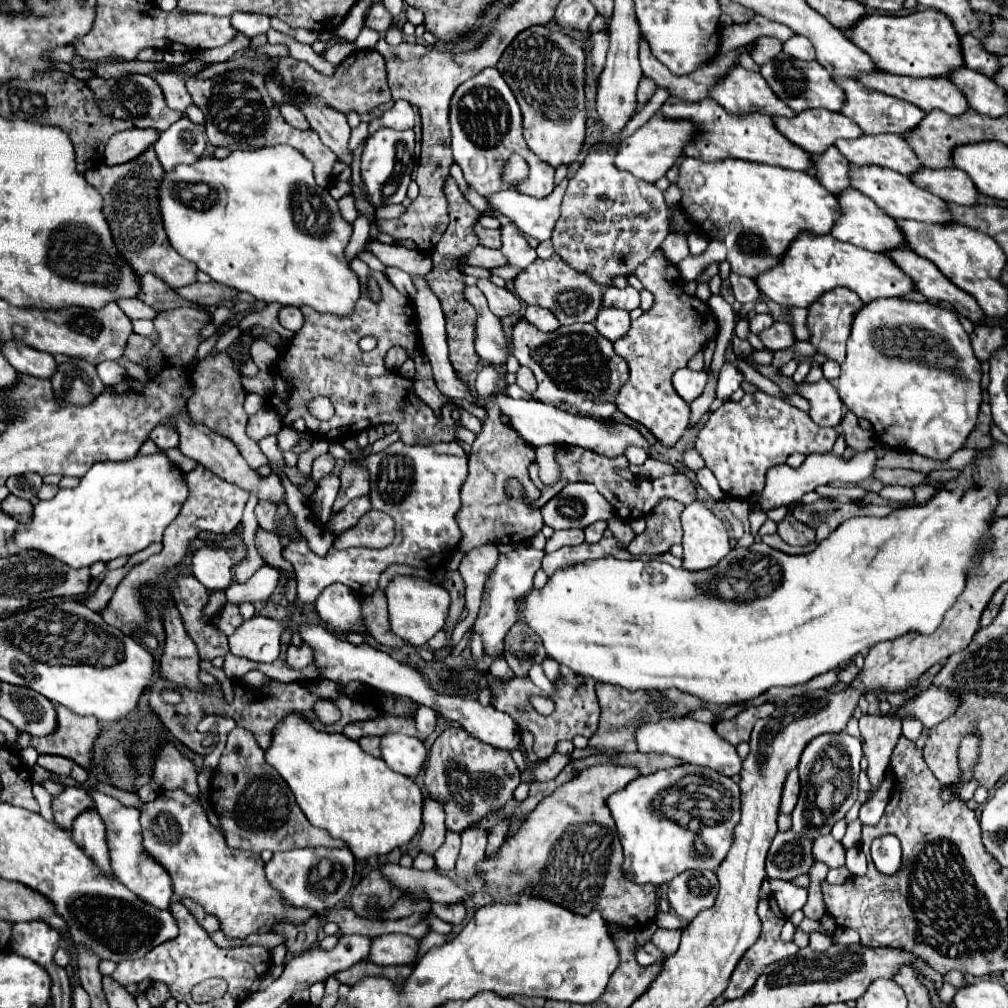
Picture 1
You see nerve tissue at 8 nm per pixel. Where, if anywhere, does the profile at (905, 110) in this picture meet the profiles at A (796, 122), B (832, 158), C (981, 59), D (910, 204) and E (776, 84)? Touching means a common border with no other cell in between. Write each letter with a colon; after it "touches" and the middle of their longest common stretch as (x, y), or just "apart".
A: touches (852, 121)
B: apart
C: apart
D: apart
E: touches (840, 89)

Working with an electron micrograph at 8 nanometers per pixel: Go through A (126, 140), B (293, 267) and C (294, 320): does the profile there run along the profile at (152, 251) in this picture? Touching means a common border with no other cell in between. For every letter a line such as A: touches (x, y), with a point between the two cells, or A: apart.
A: touches (129, 159)
B: touches (166, 232)
C: apart

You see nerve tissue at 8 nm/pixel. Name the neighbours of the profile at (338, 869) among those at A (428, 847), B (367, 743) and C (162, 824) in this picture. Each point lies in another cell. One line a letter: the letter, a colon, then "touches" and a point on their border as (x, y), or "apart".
A: apart
B: apart
C: touches (281, 896)

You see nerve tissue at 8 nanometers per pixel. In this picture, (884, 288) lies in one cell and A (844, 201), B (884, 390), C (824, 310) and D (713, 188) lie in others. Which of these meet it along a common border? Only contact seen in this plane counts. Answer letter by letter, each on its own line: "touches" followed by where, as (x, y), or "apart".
A: touches (854, 244)
B: touches (883, 297)
C: touches (837, 287)
D: touches (788, 246)

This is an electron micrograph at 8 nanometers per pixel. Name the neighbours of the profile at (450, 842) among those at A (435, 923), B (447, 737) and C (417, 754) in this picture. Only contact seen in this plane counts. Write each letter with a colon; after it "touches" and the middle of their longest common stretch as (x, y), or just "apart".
A: apart
B: touches (454, 831)
C: apart

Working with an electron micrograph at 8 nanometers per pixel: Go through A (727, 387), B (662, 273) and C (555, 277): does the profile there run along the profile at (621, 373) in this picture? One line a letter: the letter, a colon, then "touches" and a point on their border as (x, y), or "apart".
A: apart
B: touches (628, 373)
C: touches (576, 322)

